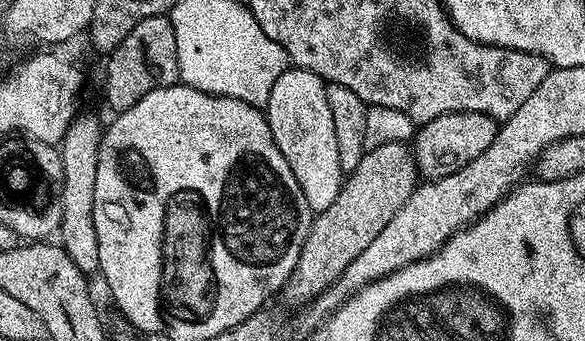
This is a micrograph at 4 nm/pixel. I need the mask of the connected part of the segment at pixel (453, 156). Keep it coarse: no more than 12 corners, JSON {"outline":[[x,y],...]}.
{"outline":[[477,111],[418,126],[415,166],[453,175],[493,143],[500,122]]}

